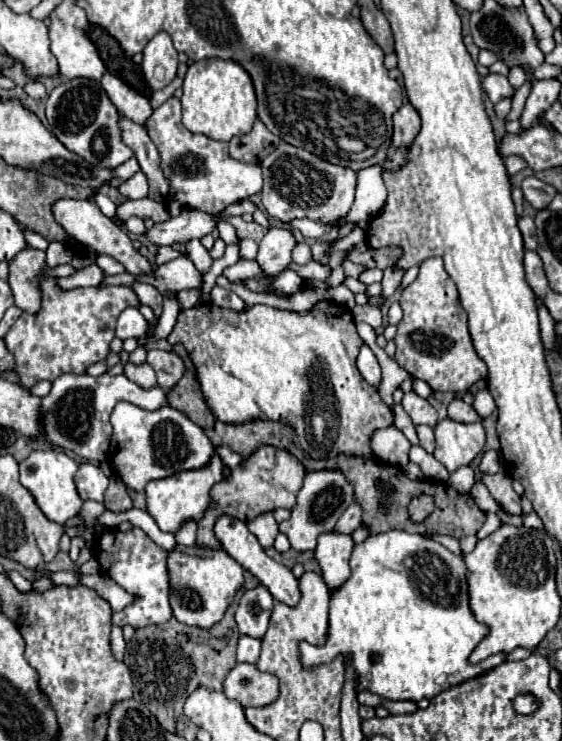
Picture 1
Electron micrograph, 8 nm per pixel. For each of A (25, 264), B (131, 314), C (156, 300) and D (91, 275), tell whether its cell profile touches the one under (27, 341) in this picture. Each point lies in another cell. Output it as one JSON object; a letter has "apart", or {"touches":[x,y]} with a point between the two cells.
{"A":{"touches":[40,299]},"B":{"touches":[118,317]},"C":{"touches":[136,295]},"D":{"touches":[75,287]}}

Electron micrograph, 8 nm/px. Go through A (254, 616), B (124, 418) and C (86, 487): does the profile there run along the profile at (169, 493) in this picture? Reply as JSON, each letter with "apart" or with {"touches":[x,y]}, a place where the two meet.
{"A":"apart","B":{"touches":[180,471]},"C":"apart"}

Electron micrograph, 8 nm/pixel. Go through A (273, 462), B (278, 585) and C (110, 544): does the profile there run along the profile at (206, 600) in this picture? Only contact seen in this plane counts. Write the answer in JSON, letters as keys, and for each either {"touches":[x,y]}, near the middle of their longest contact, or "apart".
{"A":{"touches":[207,546]},"B":{"touches":[232,558]},"C":{"touches":[168,584]}}

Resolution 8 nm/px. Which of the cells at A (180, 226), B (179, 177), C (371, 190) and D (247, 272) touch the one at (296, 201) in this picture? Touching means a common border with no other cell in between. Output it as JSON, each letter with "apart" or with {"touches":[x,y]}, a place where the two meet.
{"A":"apart","B":{"touches":[261,177]},"C":{"touches":[354,197]},"D":"apart"}

